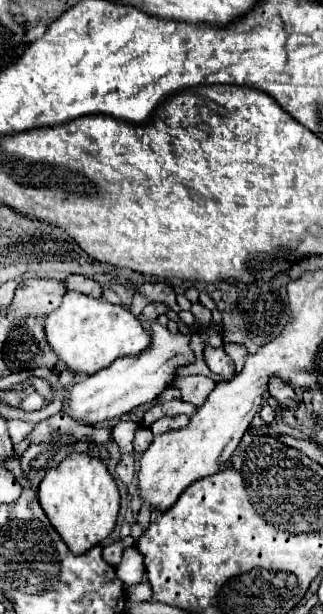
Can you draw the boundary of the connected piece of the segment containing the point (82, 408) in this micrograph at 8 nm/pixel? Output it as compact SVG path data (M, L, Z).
M154 320L152 322L152 344L146 350L142 350L140 354L134 354L134 356L118 358L110 368L104 368L96 374L84 378L82 382L78 382L70 388L70 392L68 392L70 416L74 420L86 422L86 424L96 424L96 422L104 422L104 420L112 420L122 414L128 414L130 410L134 410L142 404L150 404L174 382L178 368L194 362L194 352L190 348L190 336L192 334L204 336L208 330L222 334L222 328L218 324L210 324L208 328L204 328L200 324L192 324L190 332L184 334L180 330L172 332L172 330L168 330L168 326L162 326L158 320Z

